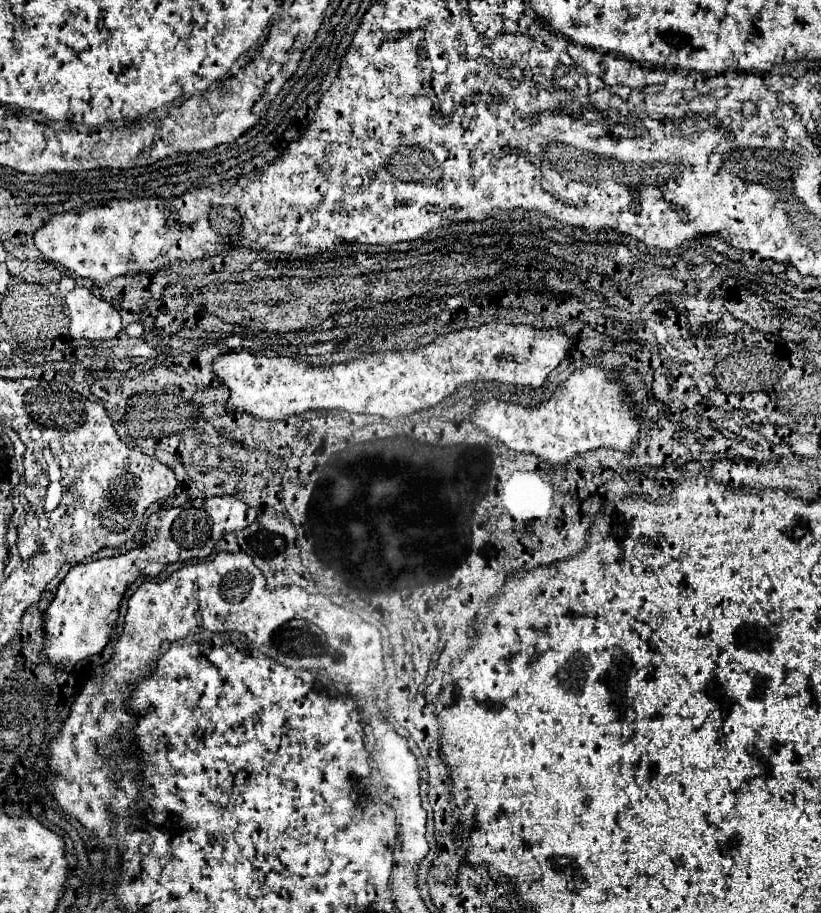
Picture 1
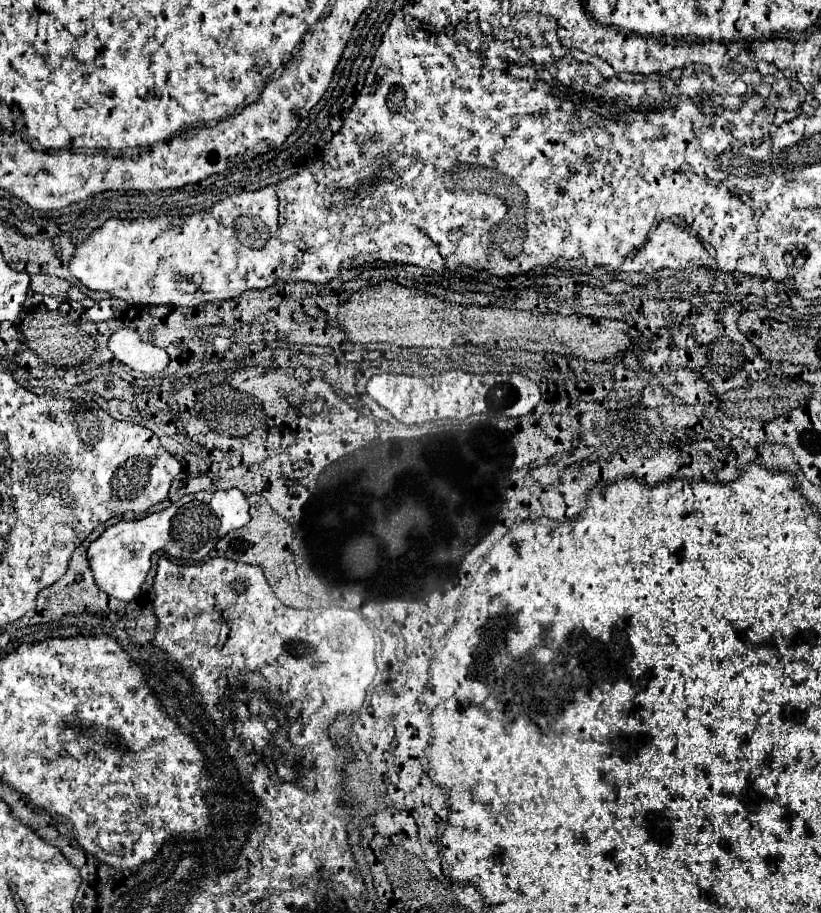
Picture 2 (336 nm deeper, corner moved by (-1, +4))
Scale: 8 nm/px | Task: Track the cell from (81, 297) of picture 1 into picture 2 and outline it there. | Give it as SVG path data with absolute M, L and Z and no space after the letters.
M98 302L96 306L88 308L84 312L84 316L90 320L90 322L102 322L102 320L108 320L112 316L112 308L106 306L106 302Z

